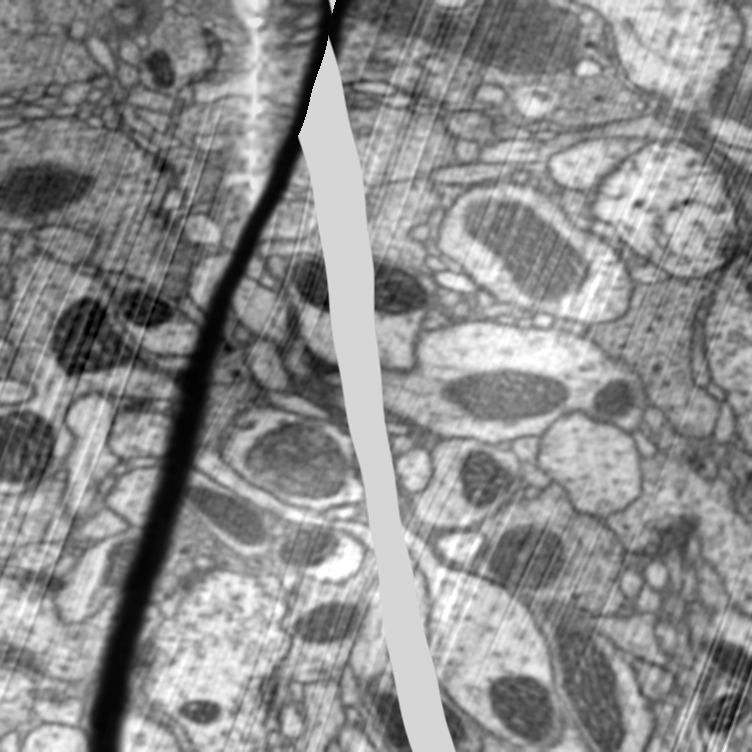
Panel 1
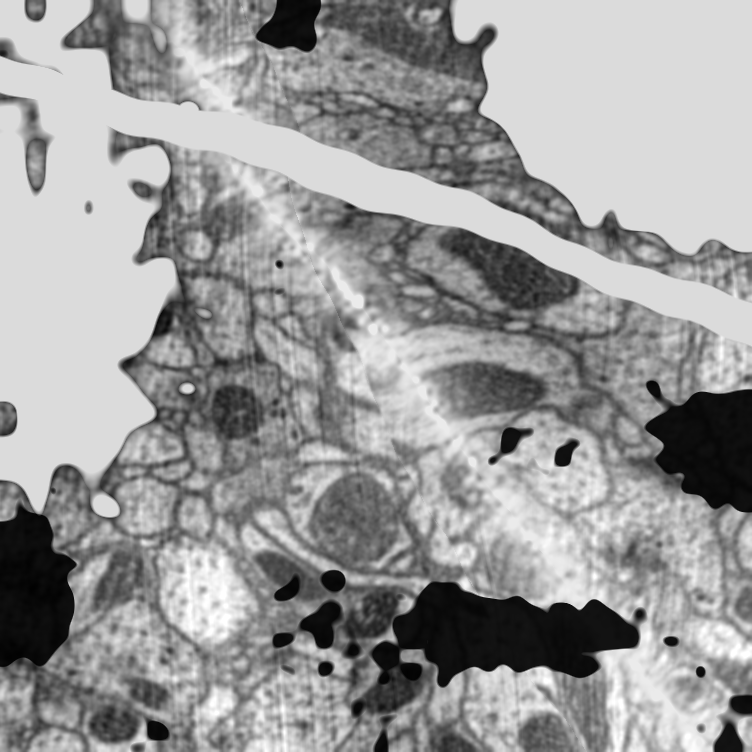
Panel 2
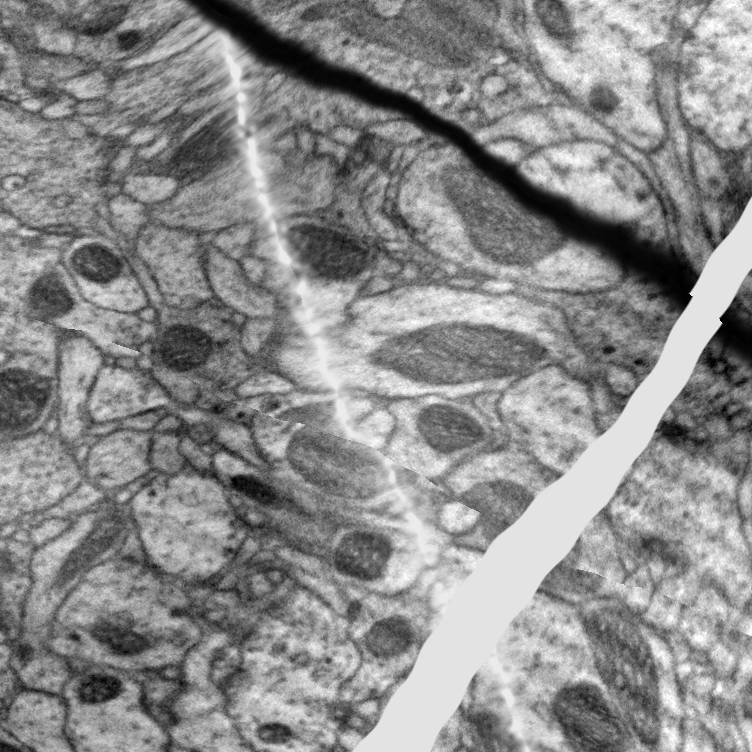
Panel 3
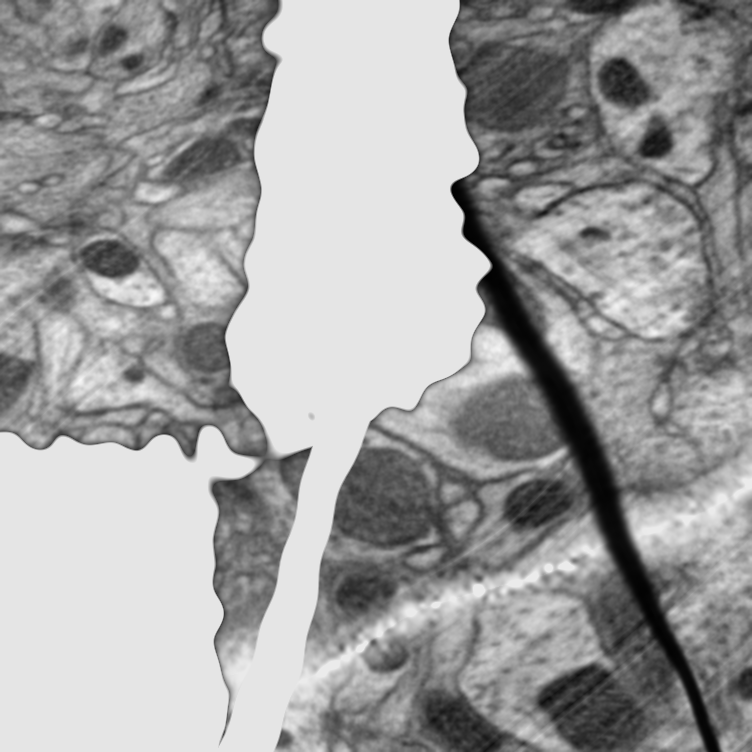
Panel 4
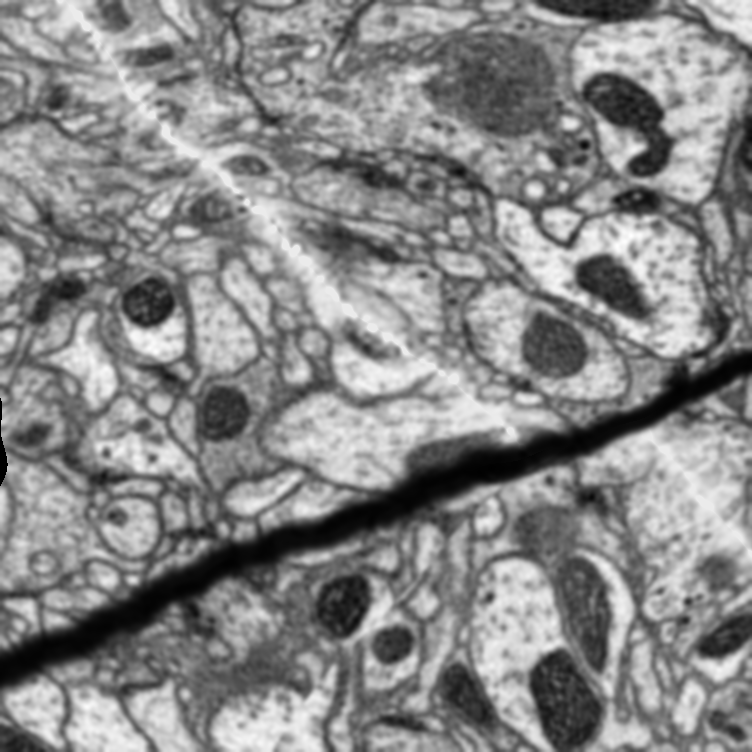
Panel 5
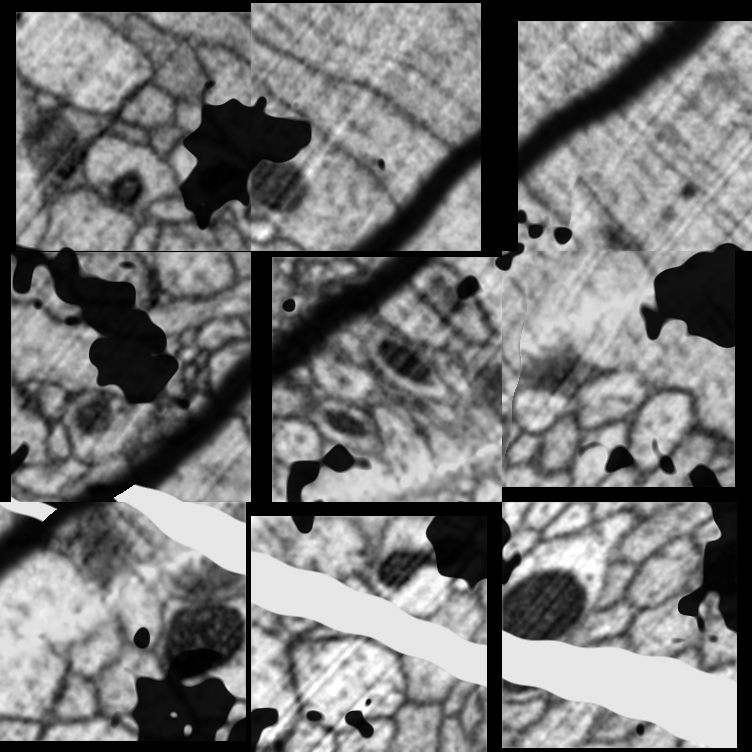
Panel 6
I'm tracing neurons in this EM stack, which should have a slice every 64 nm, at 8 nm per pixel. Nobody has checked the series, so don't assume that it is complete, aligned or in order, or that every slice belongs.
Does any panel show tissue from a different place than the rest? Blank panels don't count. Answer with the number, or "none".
6

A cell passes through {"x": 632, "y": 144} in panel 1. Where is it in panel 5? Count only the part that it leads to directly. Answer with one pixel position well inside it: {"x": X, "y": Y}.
{"x": 561, "y": 222}

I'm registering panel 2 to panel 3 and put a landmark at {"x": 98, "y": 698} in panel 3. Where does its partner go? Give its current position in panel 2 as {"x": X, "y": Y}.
{"x": 116, "y": 738}

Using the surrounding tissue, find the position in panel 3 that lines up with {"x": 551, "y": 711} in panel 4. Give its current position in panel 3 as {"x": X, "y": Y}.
{"x": 563, "y": 720}

